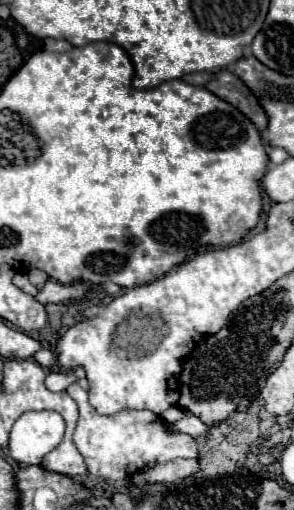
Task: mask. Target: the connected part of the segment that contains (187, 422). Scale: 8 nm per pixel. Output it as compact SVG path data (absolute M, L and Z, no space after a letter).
M186 411L186 419L182 419L182 421L178 421L178 423L174 423L174 427L176 429L180 429L180 431L186 431L190 437L194 437L194 439L204 439L206 435L208 435L208 425L204 425L198 417L194 417L192 413L188 413Z

